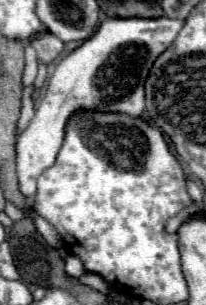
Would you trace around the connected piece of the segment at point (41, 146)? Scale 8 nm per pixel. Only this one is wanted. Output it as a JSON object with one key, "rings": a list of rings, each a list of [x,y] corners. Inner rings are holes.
{"rings":[[[104,19],[98,31],[78,49],[66,55],[48,81],[46,93],[36,105],[30,125],[18,135],[16,171],[20,191],[32,199],[36,181],[44,169],[52,167],[64,141],[68,119],[76,111],[112,111],[140,117],[144,111],[144,83],[152,63],[172,45],[184,21],[180,19]]]}

